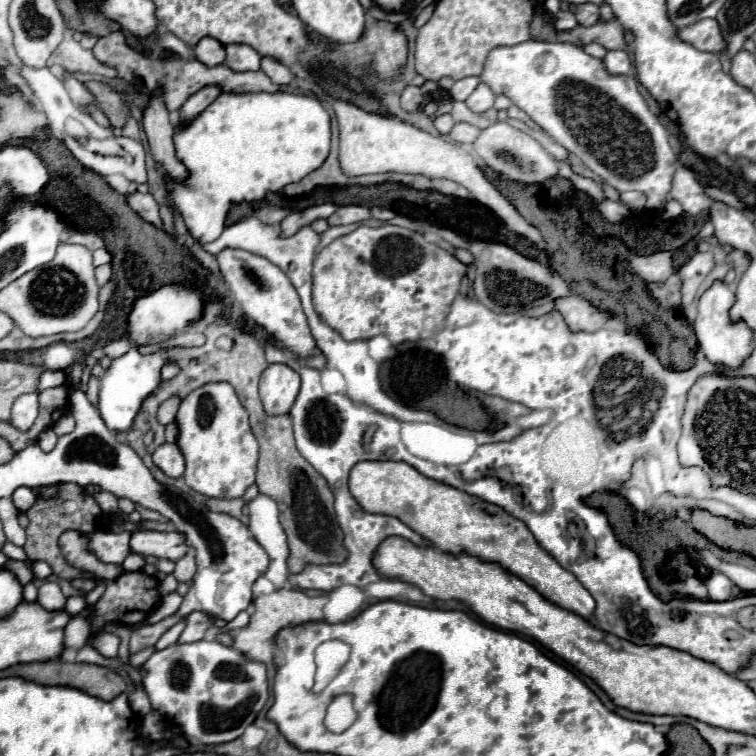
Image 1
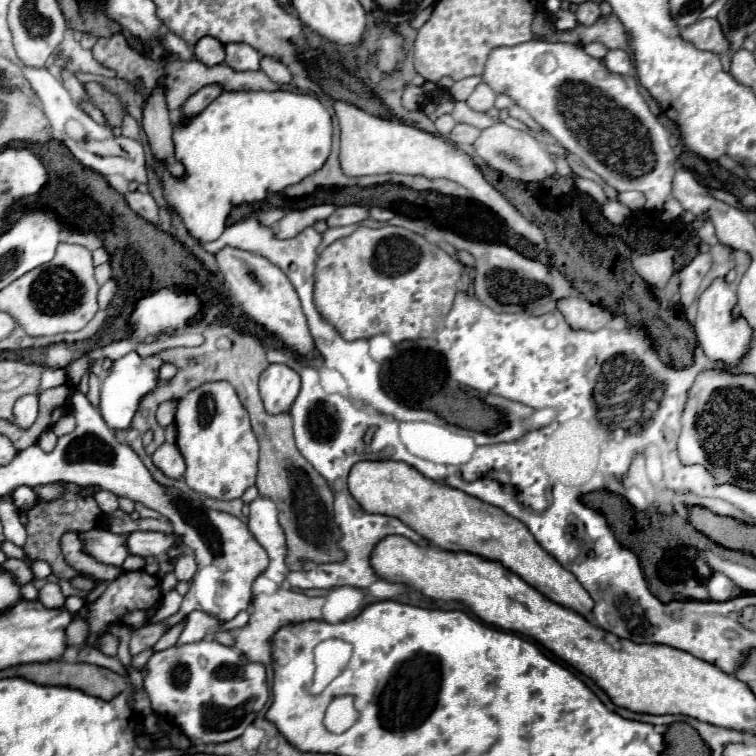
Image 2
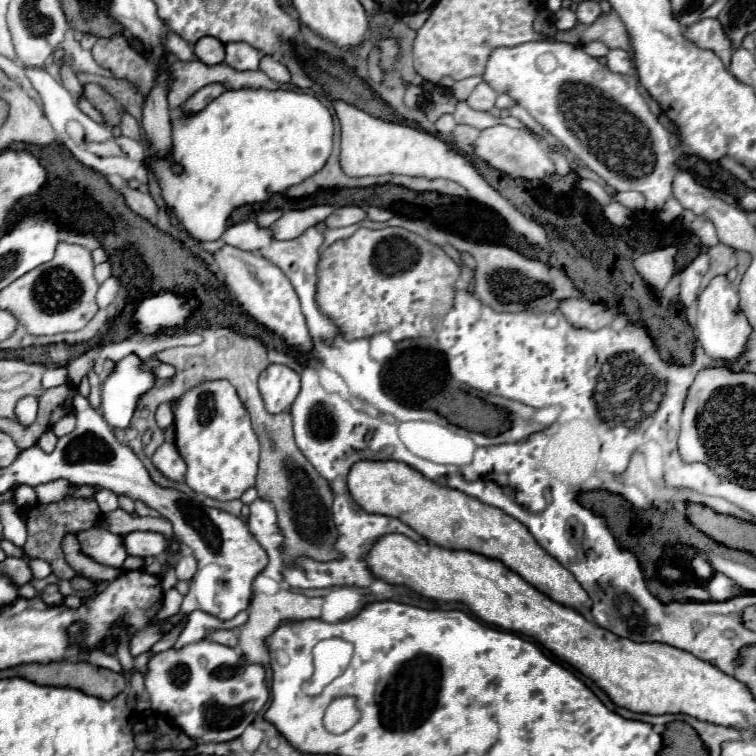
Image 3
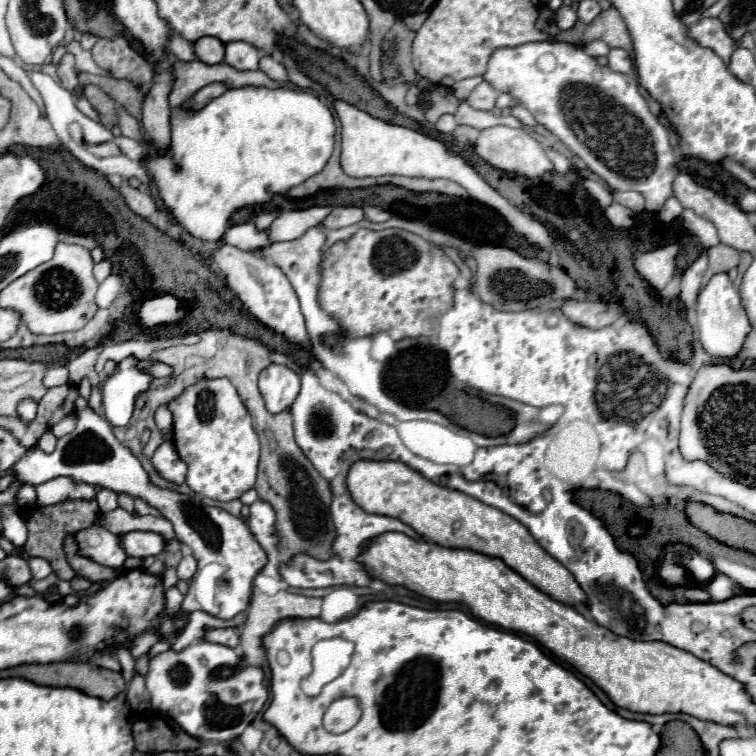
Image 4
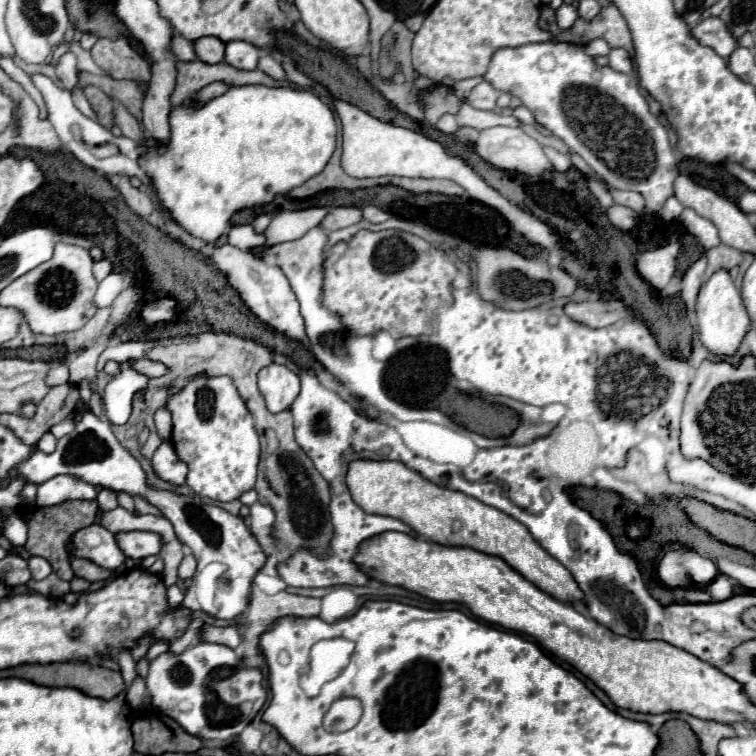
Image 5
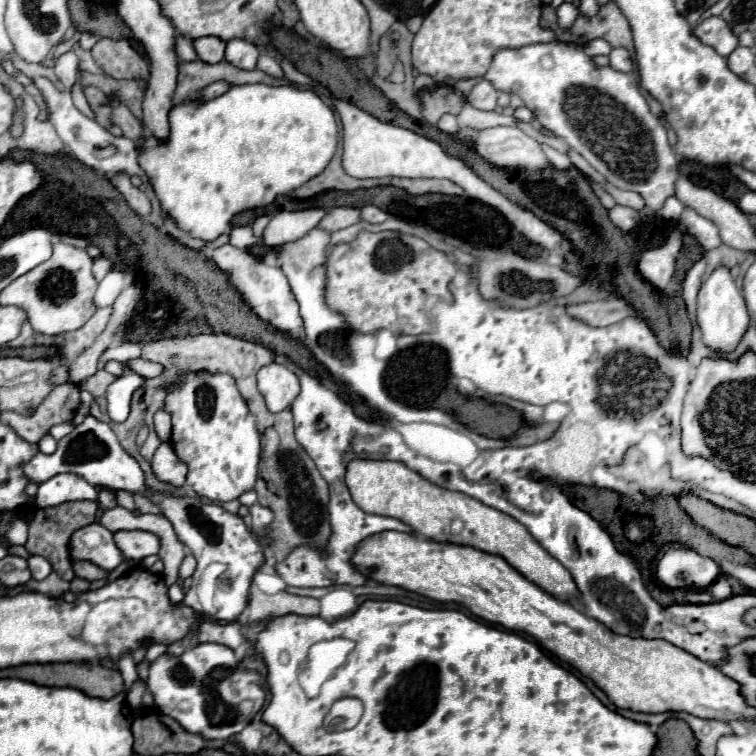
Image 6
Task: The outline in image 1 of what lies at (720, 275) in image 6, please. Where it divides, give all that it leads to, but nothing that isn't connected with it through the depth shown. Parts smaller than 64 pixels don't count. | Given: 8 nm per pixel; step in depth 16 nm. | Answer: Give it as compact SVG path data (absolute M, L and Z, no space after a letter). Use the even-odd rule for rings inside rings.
M716 280L702 296L698 302L698 318L694 322L694 332L698 338L698 344L702 352L706 354L708 360L714 360L716 364L722 364L730 370L736 370L740 362L750 354L754 346L754 334L752 330L744 324L744 320L732 320L730 318L730 308L736 302L734 288L724 284L722 280Z

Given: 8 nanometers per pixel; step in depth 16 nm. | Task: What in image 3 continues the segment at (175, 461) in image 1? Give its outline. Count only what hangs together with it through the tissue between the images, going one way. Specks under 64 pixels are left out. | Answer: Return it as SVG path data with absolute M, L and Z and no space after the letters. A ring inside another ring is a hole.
M164 442L152 456L152 464L156 466L156 470L160 470L160 474L168 480L174 482L184 482L184 474L186 474L186 464L180 458L176 446L172 442Z

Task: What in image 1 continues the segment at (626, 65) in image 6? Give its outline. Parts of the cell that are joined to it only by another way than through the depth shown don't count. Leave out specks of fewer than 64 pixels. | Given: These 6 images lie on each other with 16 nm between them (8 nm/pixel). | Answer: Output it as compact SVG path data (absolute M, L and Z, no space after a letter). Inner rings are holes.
M610 50L604 56L604 64L612 74L630 74L632 72L630 56L624 50Z

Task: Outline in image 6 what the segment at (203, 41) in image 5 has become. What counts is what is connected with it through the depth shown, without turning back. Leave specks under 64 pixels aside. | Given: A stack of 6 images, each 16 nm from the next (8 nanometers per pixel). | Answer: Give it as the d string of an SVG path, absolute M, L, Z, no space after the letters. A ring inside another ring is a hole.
M202 36L202 38L194 40L194 48L196 48L196 54L200 56L200 60L204 60L208 64L216 64L216 62L224 60L226 42L216 36Z

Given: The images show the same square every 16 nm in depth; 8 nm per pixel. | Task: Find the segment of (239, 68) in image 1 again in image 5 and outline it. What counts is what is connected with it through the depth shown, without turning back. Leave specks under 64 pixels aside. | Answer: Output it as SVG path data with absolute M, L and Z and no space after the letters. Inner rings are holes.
M232 40L226 44L226 62L240 68L240 70L256 70L258 58L260 58L260 50L244 40Z

